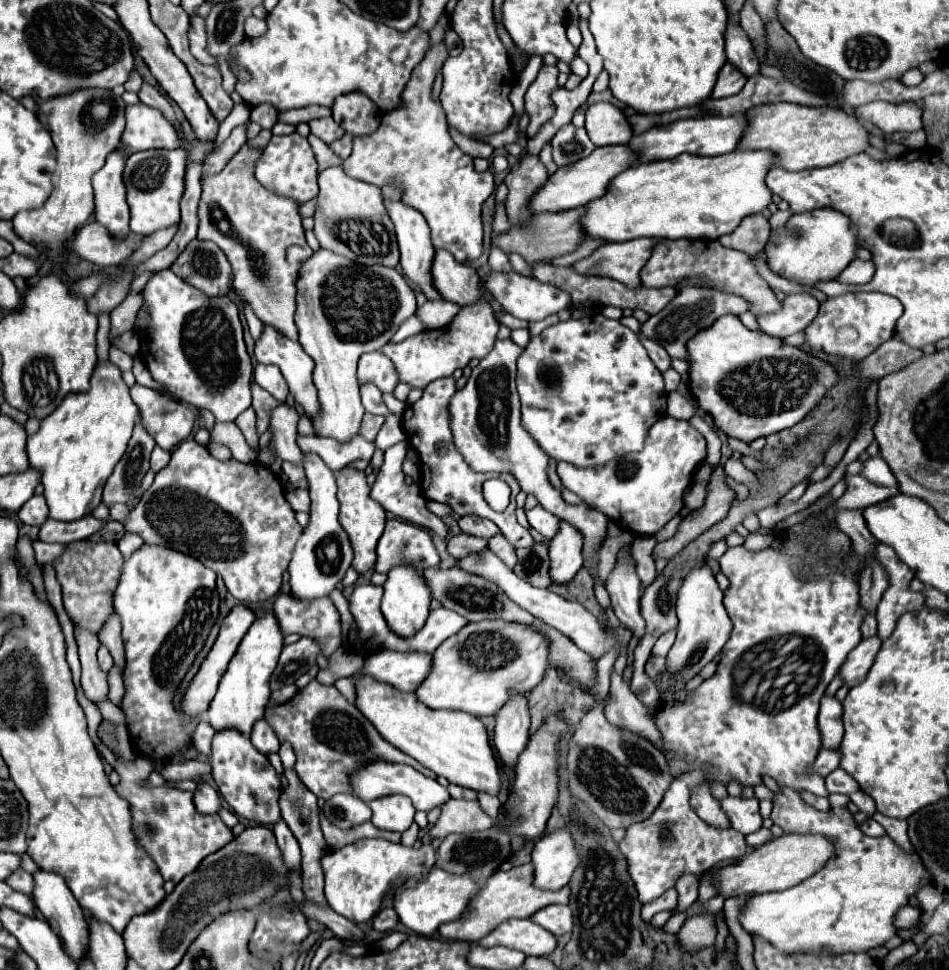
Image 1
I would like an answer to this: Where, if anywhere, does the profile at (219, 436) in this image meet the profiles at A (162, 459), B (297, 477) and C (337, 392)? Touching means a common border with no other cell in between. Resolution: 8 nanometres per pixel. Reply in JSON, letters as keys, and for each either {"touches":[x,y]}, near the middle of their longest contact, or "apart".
{"A":"apart","B":"apart","C":"apart"}

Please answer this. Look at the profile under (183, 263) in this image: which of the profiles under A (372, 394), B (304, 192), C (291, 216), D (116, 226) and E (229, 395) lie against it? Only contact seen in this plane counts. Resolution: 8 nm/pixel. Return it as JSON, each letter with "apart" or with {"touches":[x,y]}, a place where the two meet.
{"A":"apart","B":"apart","C":{"touches":[224,255]},"D":"apart","E":{"touches":[194,286]}}

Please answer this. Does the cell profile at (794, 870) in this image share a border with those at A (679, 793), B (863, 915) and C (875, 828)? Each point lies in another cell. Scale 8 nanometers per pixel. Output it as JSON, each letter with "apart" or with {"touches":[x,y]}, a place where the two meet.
{"A":{"touches":[721,863]},"B":{"touches":[813,873]},"C":"apart"}

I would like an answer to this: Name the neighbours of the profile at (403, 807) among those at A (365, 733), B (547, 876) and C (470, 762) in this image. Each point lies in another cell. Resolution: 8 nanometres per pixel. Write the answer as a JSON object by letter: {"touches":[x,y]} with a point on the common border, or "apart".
{"A":"apart","B":"apart","C":"apart"}

